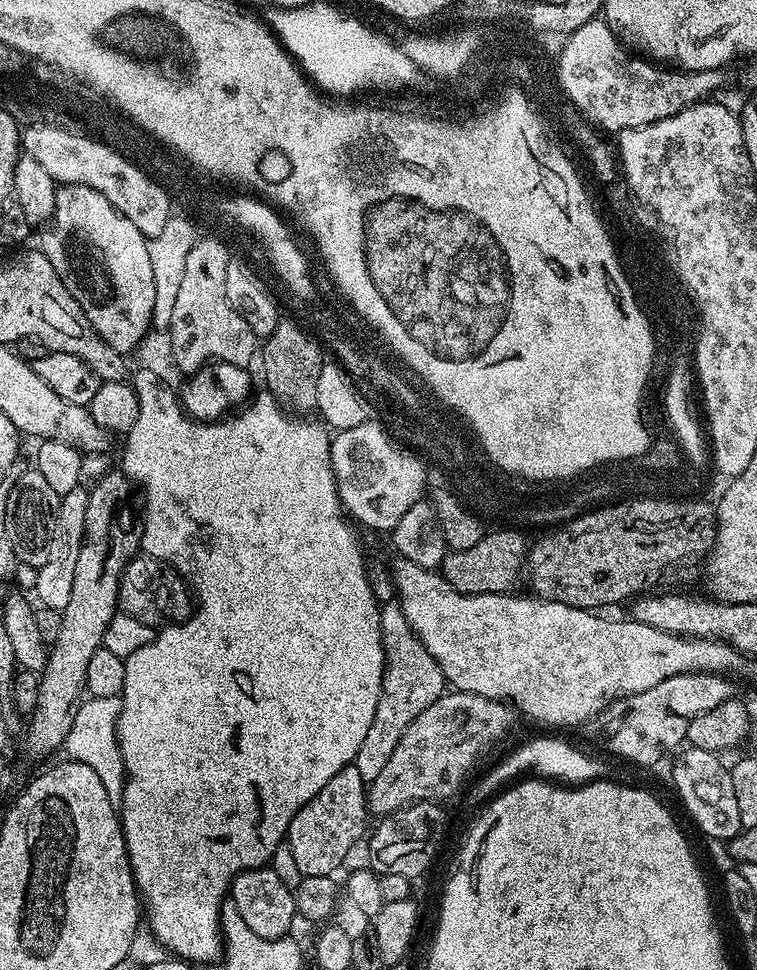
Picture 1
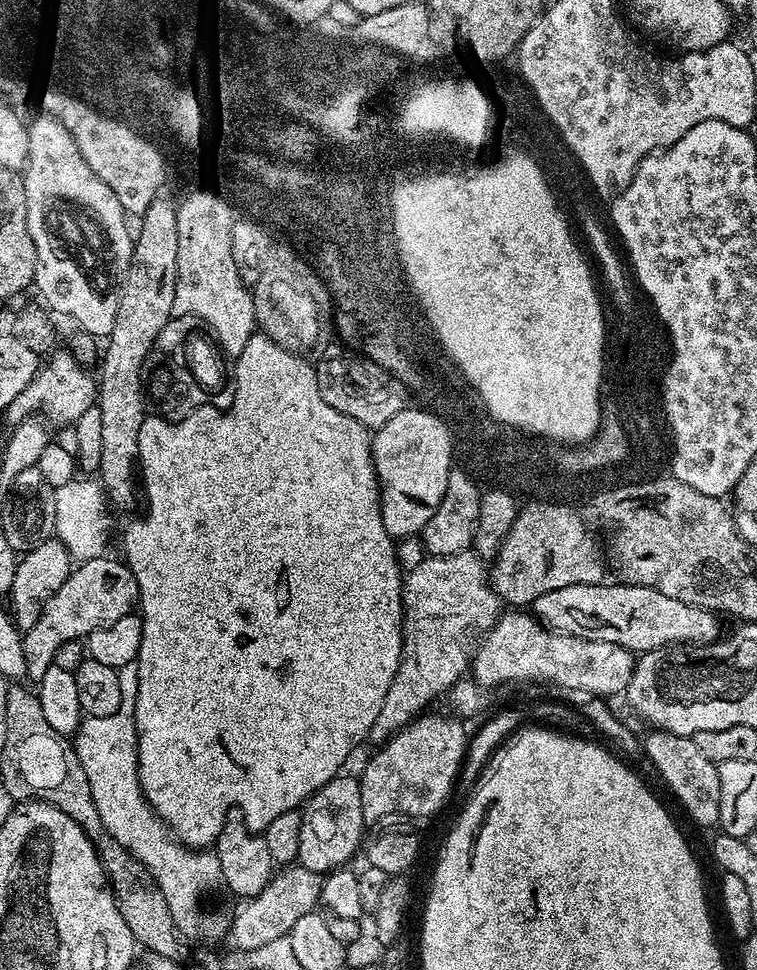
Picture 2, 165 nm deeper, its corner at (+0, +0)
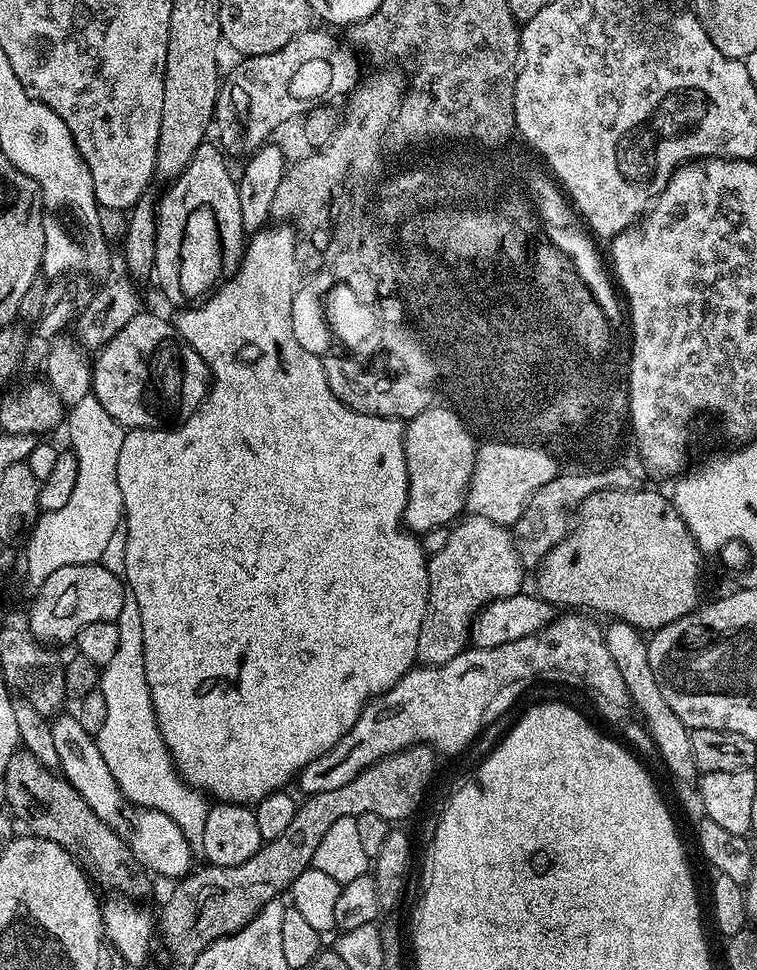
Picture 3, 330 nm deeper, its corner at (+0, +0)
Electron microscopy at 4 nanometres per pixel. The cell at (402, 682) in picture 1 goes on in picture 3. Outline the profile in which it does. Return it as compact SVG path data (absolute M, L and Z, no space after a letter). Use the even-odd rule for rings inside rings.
M469 515L467 519L461 519L451 529L446 546L432 554L428 562L428 605L422 630L418 634L416 651L419 663L424 666L445 664L450 662L450 658L465 651L470 644L470 629L477 612L491 600L516 596L525 587L526 569L520 560L520 551L516 549L513 533L503 524L490 522L490 518Z

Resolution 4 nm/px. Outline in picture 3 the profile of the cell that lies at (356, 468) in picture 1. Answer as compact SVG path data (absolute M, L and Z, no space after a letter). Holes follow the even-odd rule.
M451 407L448 408L427 408L407 421L404 429L408 501L403 527L413 534L451 525L461 515L459 512L463 513L466 508L468 483L476 465L478 444L472 441L474 436L464 417Z

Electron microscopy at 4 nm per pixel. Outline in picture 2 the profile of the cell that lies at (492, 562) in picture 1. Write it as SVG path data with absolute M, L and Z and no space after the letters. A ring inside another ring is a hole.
M539 502L528 504L519 509L516 521L510 534L502 542L500 551L490 568L490 583L496 595L508 606L530 606L542 594L550 594L550 590L562 590L575 584L605 583L606 556L602 544L596 541L594 533L578 513L564 502Z

